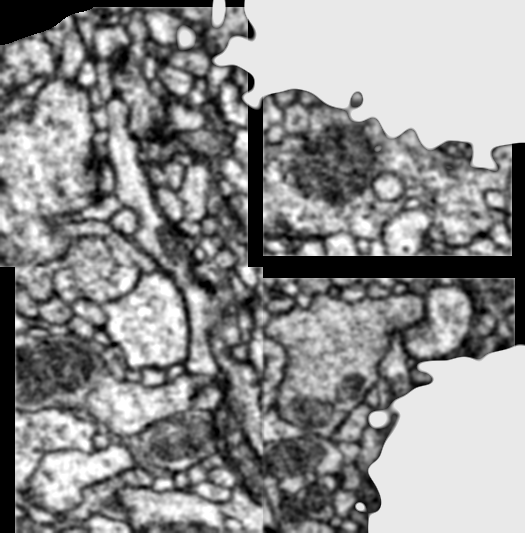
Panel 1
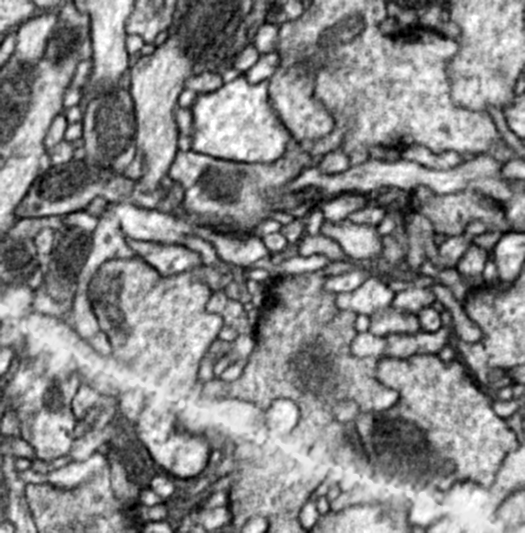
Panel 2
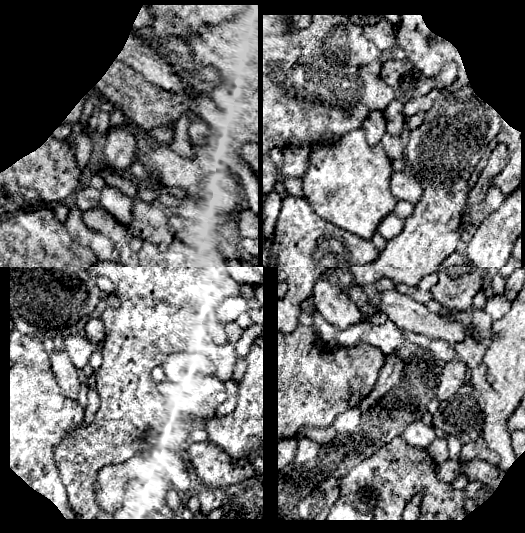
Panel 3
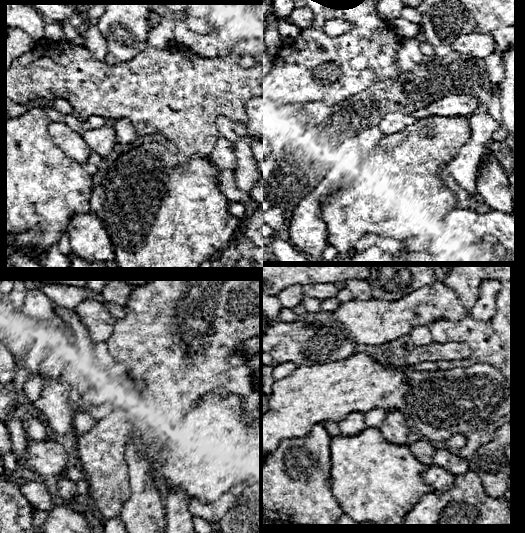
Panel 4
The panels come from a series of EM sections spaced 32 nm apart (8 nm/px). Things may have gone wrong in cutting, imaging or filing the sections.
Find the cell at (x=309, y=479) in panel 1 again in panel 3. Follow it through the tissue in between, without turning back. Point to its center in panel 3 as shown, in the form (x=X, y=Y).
(x=453, y=375)

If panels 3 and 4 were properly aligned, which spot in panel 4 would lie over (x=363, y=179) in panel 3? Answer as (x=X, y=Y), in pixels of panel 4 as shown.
(x=384, y=466)

